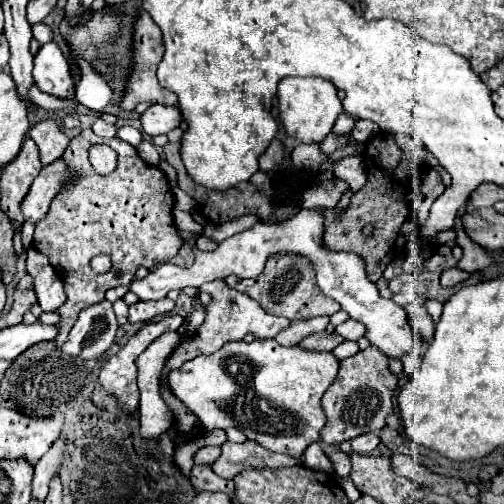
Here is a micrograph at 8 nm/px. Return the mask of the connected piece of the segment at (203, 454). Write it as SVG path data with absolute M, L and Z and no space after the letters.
M208 446L208 448L200 448L198 454L195 454L195 464L213 464L220 456L220 448L218 446Z

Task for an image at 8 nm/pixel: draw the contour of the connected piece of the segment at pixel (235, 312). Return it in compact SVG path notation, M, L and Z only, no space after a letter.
M222 278L202 284L200 290L212 294L212 302L210 302L210 306L208 306L206 320L204 320L202 328L198 330L198 334L196 334L190 342L182 342L182 344L176 348L176 352L168 358L168 362L166 362L166 366L164 366L164 372L180 368L180 366L182 366L186 360L190 360L192 356L216 352L218 348L222 348L222 344L226 344L226 342L230 342L230 340L242 340L248 332L256 334L256 338L274 338L278 332L286 330L286 328L292 324L292 320L288 320L288 318L282 318L282 316L274 316L274 314L264 312L264 308L262 308L254 298L250 298L250 296L244 294L244 292L238 292L238 290L230 288Z

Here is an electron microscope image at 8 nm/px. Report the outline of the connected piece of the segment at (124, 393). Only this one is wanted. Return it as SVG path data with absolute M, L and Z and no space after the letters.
M178 314L172 316L164 316L160 322L152 322L142 326L128 342L126 346L116 352L108 364L102 368L100 372L100 382L108 392L114 392L124 408L128 412L132 412L138 406L138 386L136 386L136 378L138 378L138 366L136 366L136 358L150 346L152 340L156 340L160 334L164 332L176 332L182 326L184 318Z

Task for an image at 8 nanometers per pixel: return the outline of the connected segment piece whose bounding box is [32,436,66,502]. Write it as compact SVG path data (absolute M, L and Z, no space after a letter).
M58 438L54 442L54 446L48 450L48 454L44 458L40 458L40 462L34 466L34 482L32 482L32 490L36 492L34 498L38 498L40 502L46 498L48 490L50 490L50 482L54 476L58 476L62 464L64 464L64 454L66 454L66 438Z

